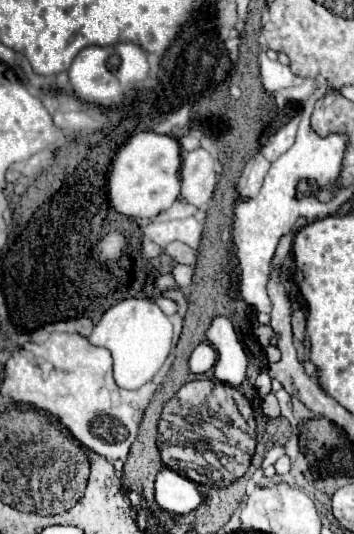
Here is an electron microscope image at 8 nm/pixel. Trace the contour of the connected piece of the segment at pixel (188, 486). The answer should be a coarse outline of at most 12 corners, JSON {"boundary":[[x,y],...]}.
{"boundary":[[176,470],[156,476],[156,504],[188,514],[204,502],[196,482]]}

